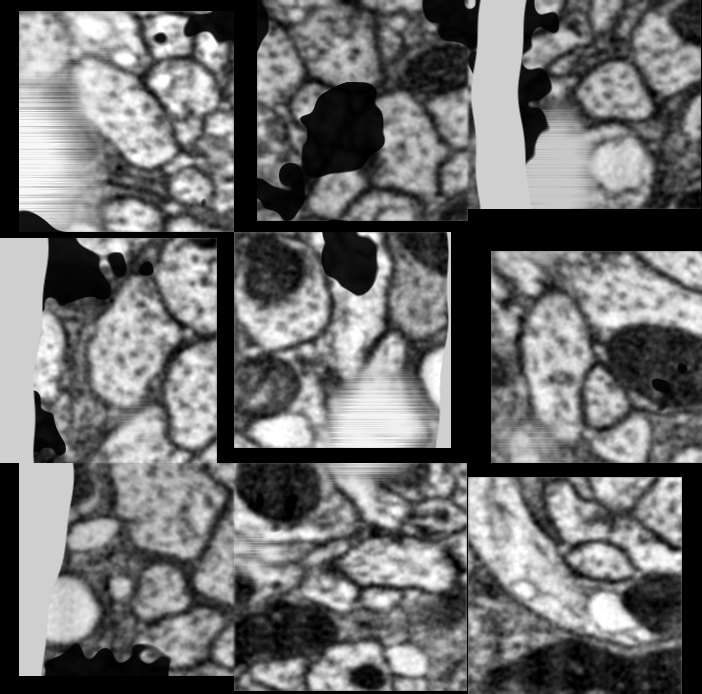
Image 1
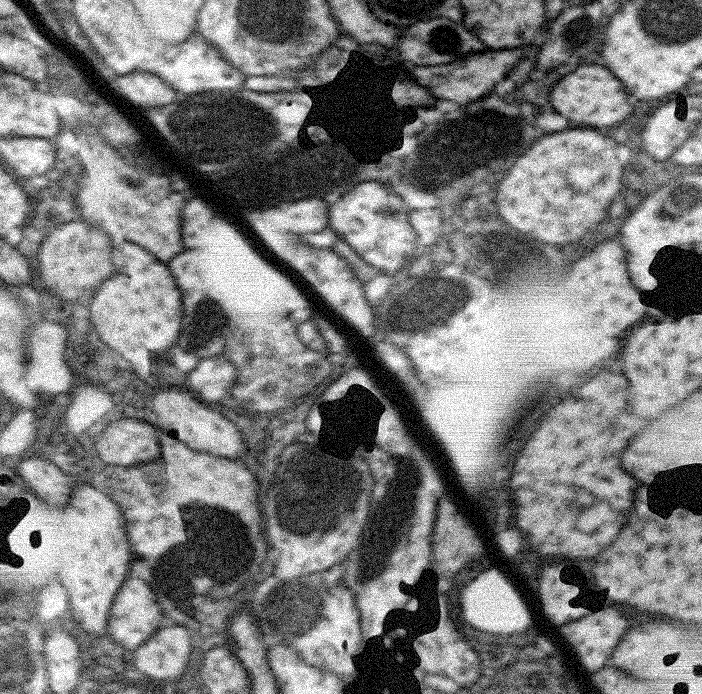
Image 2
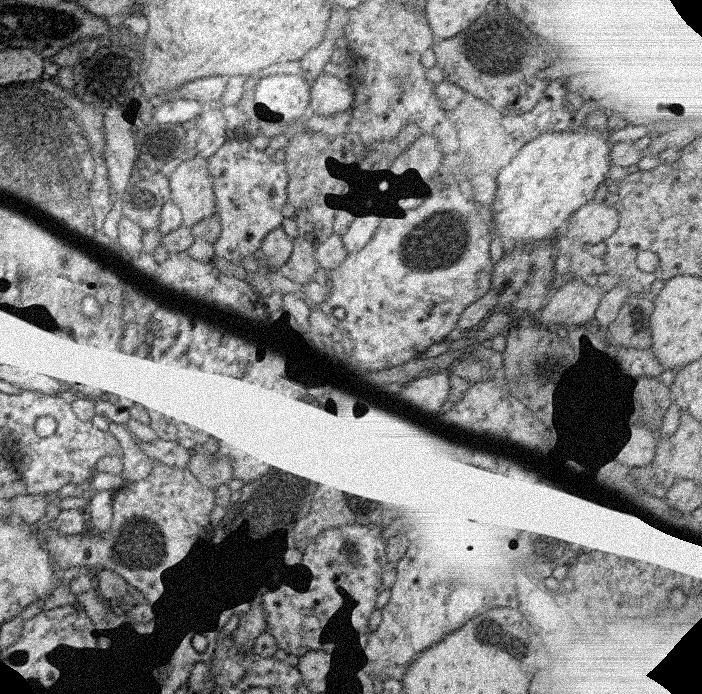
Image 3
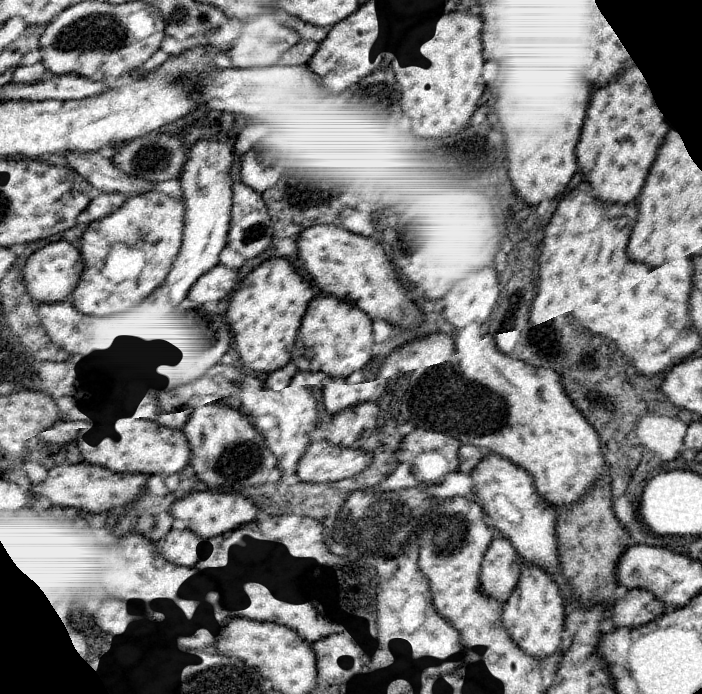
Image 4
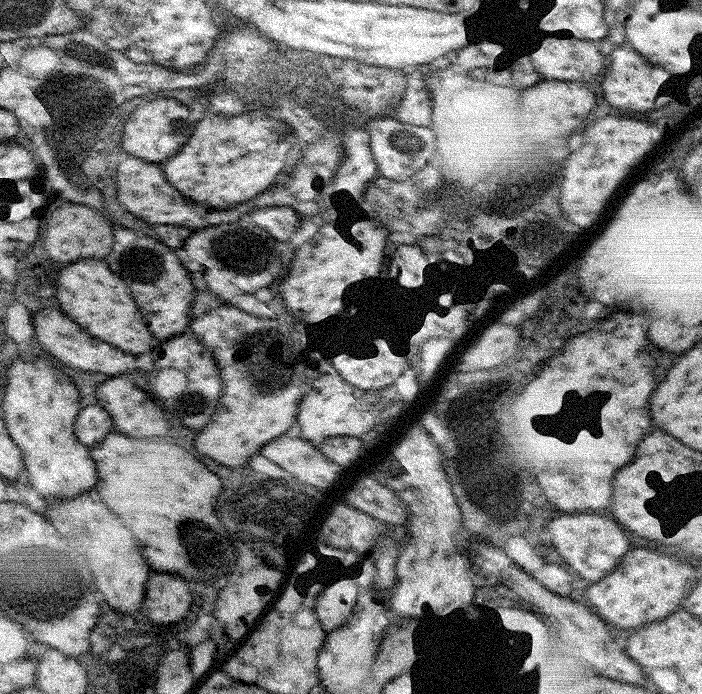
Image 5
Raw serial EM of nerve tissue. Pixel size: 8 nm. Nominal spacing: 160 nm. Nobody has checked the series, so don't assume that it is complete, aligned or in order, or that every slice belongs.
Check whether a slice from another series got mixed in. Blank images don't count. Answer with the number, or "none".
3

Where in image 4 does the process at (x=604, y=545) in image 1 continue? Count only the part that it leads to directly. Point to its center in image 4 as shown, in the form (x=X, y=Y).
(x=51, y=273)

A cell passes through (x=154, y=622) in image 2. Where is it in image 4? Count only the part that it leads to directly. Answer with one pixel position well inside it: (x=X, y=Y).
(x=278, y=651)

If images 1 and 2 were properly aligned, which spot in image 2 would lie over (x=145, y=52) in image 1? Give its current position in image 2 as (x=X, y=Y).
(x=173, y=238)

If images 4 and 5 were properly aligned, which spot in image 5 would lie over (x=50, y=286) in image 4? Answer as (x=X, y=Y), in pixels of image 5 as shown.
(x=149, y=128)

